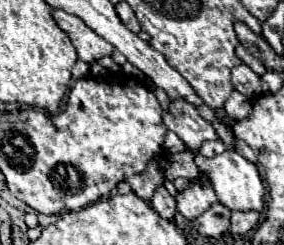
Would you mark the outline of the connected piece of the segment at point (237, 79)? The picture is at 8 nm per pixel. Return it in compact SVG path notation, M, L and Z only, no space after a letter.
M245 63L235 67L231 71L231 81L235 85L235 89L243 95L247 95L249 99L257 99L261 97L261 81L259 81L259 75L255 75Z

